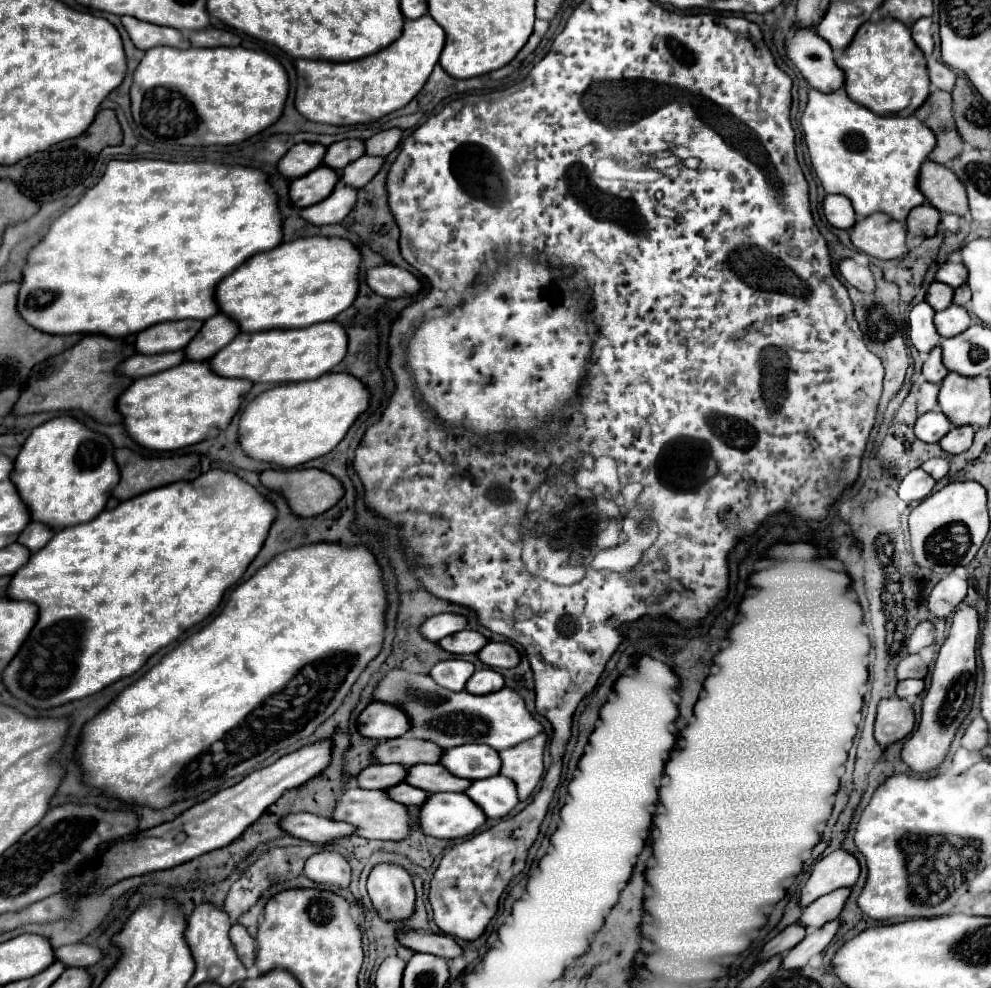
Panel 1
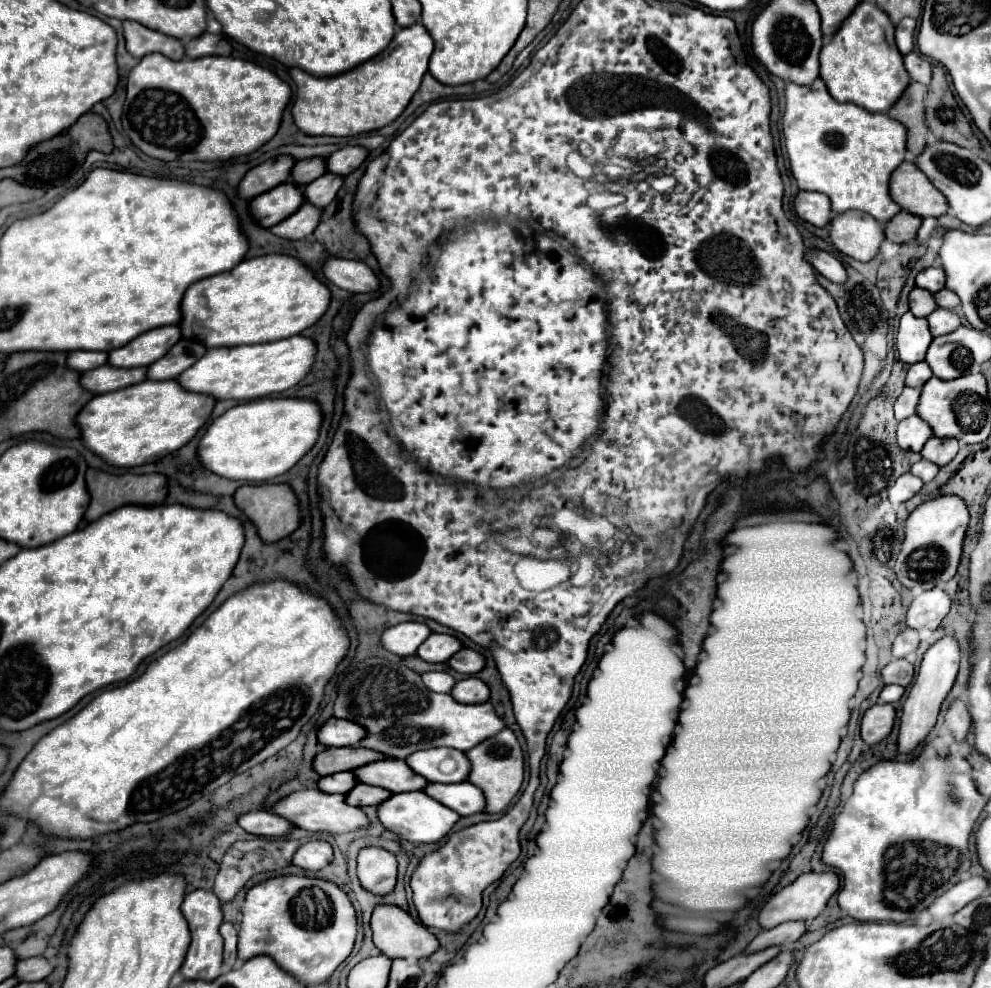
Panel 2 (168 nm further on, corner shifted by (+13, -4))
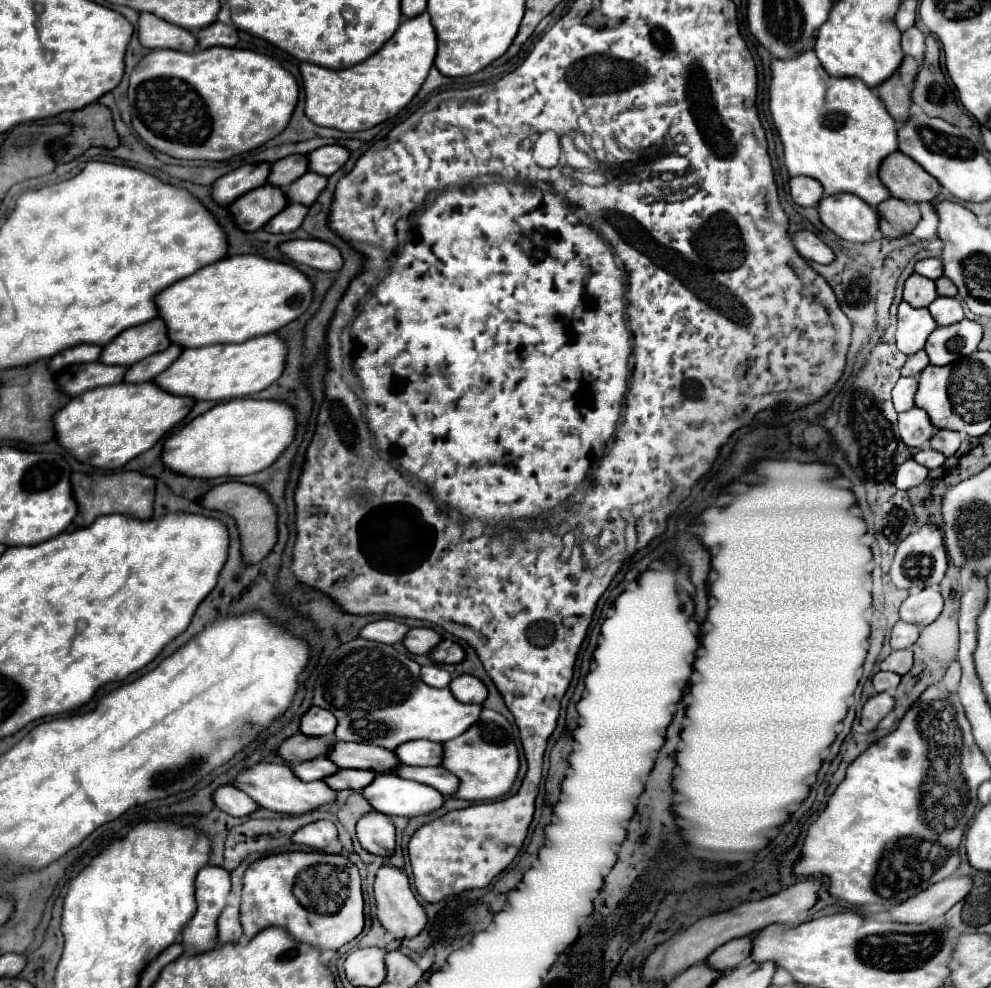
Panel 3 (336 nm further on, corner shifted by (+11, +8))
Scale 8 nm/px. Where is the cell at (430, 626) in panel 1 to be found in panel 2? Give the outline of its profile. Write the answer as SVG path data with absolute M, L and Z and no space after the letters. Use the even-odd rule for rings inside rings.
M404 622L392 628L386 628L380 636L382 648L396 656L412 656L416 648L430 636L430 630L422 622Z

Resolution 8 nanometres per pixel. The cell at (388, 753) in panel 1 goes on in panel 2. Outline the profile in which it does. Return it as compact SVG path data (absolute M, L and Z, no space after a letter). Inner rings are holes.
M354 746L346 748L324 748L312 760L312 768L320 776L354 770L356 766L364 766L366 762L376 762L386 758L384 754L374 754L374 750L362 750Z

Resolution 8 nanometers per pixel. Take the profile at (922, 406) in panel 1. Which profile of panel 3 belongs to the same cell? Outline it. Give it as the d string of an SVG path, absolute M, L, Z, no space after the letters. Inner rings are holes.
M900 377L892 390L892 400L896 412L906 412L914 406L914 396L918 390L918 380L913 377Z

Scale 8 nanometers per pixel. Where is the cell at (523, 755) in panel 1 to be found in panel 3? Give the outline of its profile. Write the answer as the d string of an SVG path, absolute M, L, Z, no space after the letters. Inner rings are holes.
M484 708L474 726L470 726L462 736L444 742L442 766L452 774L456 774L460 780L460 788L454 794L454 798L470 802L486 802L508 794L520 770L518 748L512 738L510 722L502 714Z

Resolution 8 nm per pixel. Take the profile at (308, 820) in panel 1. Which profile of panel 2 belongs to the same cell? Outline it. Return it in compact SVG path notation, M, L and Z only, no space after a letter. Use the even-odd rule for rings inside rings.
M250 810L242 816L238 816L238 826L254 836L264 836L264 838L284 836L288 830L294 828L290 822L286 822L284 818L280 818L268 810Z

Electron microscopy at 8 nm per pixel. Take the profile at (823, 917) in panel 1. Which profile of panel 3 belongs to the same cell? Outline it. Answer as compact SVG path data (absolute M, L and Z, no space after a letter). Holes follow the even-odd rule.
M756 932L746 934L742 938L734 938L730 942L726 942L724 946L716 948L710 956L708 956L708 964L714 966L716 970L734 970L740 962L744 962L750 954L752 954L752 942L756 938Z

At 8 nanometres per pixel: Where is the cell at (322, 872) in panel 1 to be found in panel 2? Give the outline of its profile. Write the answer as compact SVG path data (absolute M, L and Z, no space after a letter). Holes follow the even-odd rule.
M312 840L300 846L292 858L292 864L316 872L332 862L332 846L324 840Z

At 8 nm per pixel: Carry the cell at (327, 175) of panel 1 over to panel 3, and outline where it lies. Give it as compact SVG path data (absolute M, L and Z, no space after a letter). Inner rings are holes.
M264 184L232 202L230 212L234 214L234 220L242 230L252 232L264 228L266 222L270 222L270 218L274 218L280 210L284 210L286 204L288 198L284 198L282 190Z

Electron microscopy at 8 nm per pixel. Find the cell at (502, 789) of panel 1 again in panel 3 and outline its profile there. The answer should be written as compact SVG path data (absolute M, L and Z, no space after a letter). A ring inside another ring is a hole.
M400 766L396 770L396 776L406 778L406 780L416 780L420 784L428 784L436 788L444 796L454 796L458 790L458 778L448 772L438 768L416 768L416 766Z

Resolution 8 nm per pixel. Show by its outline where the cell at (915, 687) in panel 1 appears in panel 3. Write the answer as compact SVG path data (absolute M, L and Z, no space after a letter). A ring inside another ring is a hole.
M876 672L876 676L872 678L872 686L876 692L894 690L898 684L900 684L900 676L892 672Z

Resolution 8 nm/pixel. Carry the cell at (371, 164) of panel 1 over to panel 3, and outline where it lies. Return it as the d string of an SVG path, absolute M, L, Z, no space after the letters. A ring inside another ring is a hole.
M308 172L286 188L286 196L290 202L312 206L316 202L316 198L320 196L320 192L326 188L326 184L328 184L326 176L316 174L316 172Z

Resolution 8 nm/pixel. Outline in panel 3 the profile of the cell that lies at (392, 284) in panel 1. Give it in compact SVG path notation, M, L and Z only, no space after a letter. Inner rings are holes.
M290 240L280 244L280 250L294 262L306 264L310 268L322 270L322 272L338 272L344 264L344 258L340 250L322 240Z

